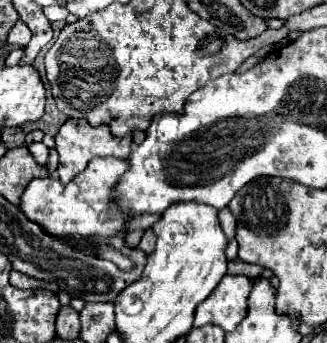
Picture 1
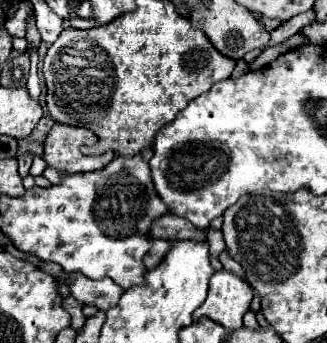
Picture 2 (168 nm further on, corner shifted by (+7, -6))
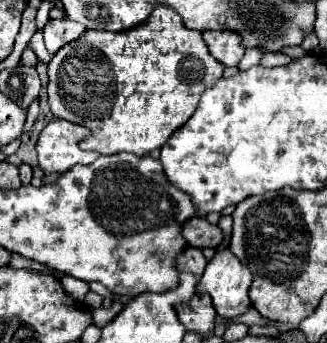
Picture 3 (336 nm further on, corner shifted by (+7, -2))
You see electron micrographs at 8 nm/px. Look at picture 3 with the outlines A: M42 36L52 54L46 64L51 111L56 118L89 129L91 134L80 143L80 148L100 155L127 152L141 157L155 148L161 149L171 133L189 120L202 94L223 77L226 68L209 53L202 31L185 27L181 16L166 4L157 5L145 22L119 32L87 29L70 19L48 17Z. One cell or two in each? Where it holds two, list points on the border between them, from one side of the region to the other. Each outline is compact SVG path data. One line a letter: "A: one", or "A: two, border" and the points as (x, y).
A: two, border (87, 29), (80, 36), (65, 43), (52, 55)

